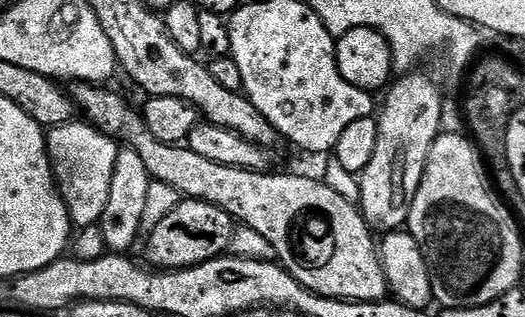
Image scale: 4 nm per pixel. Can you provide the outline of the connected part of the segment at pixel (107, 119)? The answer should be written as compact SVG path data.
M75 81L68 92L77 112L89 124L137 151L151 181L174 187L183 198L212 203L228 211L235 222L268 239L282 268L308 291L341 301L381 301L387 296L376 237L374 241L371 226L355 202L332 191L317 176L297 177L294 173L228 167L196 155L185 144L164 143L148 131L145 116L110 88Z

